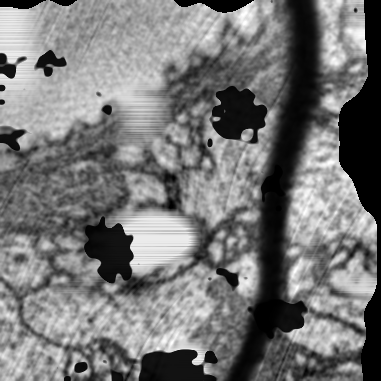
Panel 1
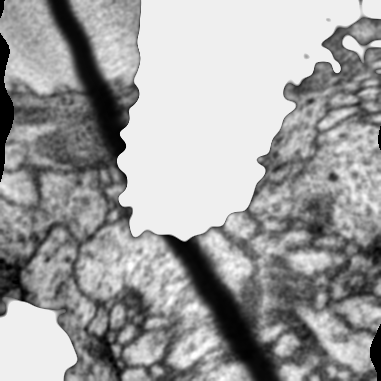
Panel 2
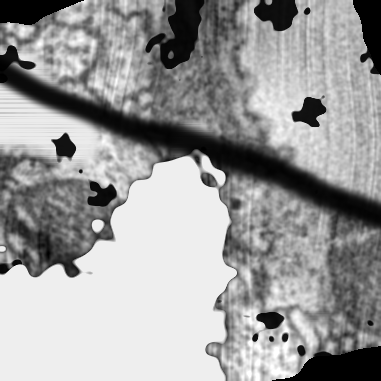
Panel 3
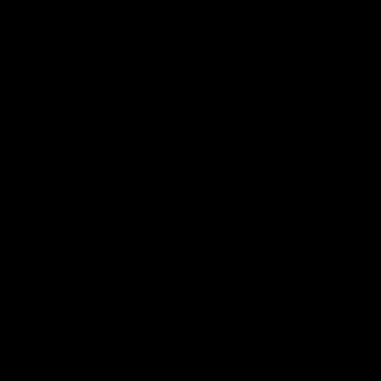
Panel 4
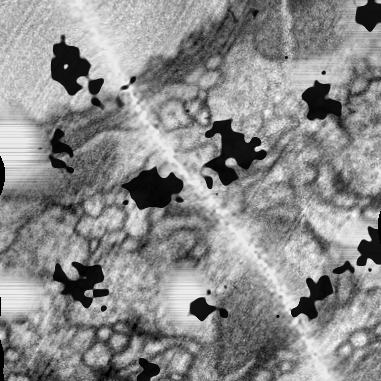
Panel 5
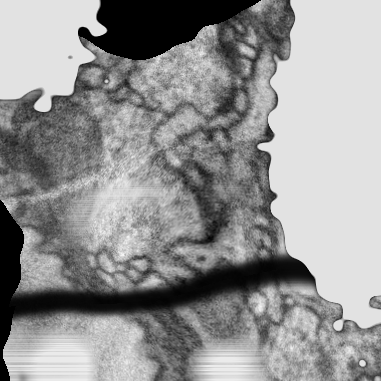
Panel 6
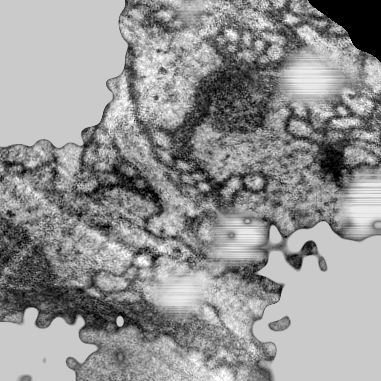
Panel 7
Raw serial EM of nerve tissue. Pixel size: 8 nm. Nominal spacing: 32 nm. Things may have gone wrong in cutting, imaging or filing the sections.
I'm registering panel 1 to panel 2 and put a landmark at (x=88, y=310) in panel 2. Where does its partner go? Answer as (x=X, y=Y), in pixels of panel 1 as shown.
(x=59, y=355)

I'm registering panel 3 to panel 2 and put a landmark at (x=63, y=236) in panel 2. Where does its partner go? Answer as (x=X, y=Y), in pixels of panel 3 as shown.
(x=91, y=51)

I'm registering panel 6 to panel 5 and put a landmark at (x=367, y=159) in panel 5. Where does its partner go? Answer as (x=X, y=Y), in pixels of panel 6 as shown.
(x=202, y=88)

